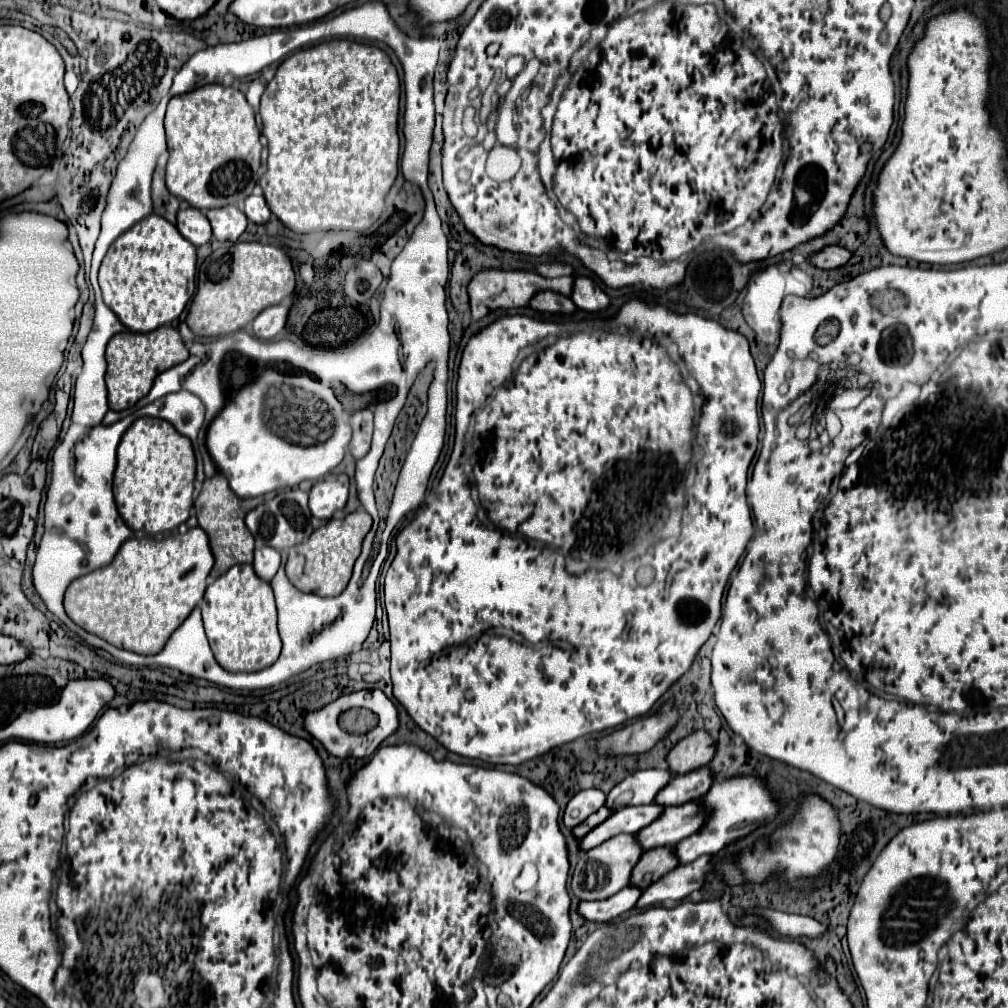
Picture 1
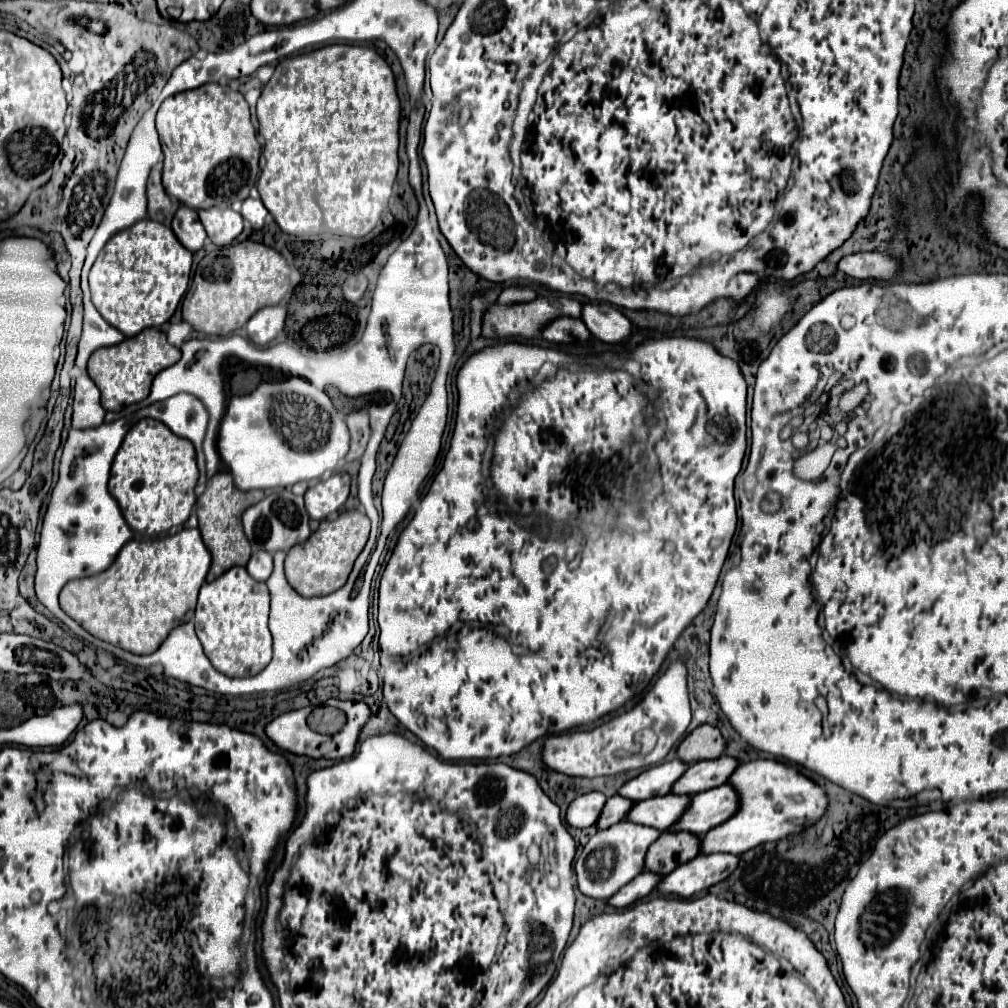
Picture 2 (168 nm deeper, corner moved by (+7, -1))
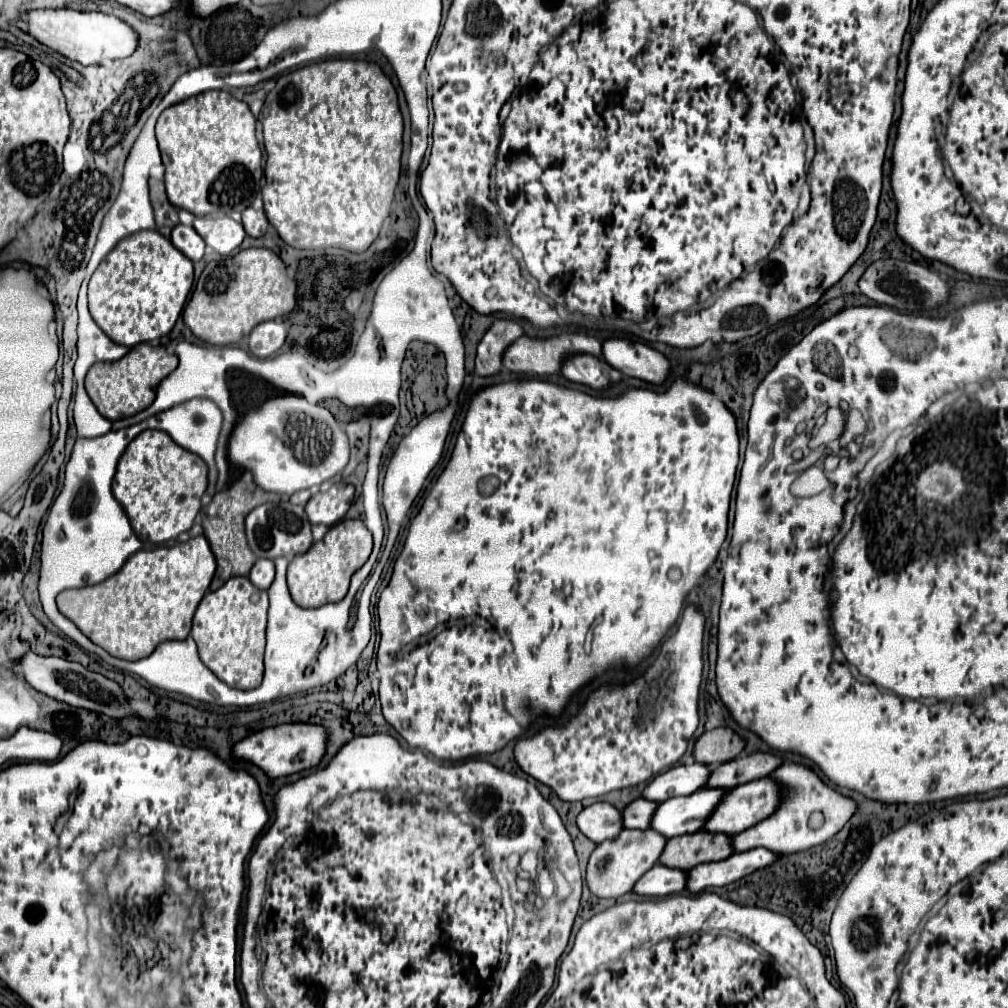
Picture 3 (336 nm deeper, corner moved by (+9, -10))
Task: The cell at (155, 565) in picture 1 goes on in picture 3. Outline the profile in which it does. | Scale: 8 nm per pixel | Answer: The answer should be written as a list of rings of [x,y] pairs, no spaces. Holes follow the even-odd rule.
[[[198,535],[194,539],[188,539],[186,543],[176,543],[174,547],[158,547],[154,551],[136,551],[132,557],[128,557],[128,561],[122,565],[118,573],[114,573],[100,585],[62,591],[56,597],[56,603],[58,603],[60,613],[68,617],[86,637],[90,637],[92,643],[108,651],[112,657],[138,661],[138,659],[148,657],[162,641],[188,637],[194,611],[212,581],[214,569],[216,569],[216,561],[210,551],[210,545],[204,535]]]

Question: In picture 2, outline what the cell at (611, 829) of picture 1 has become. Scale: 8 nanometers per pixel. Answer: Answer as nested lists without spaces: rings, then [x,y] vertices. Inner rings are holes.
[[[666,794],[648,798],[644,802],[636,802],[626,820],[652,826],[664,832],[668,830],[668,826],[674,826],[680,820],[680,816],[690,806],[690,800],[692,800],[690,794]]]

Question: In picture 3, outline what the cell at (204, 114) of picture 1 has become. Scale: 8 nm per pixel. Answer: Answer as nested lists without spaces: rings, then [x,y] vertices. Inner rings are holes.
[[[220,89],[200,93],[164,109],[156,123],[156,139],[162,153],[162,163],[166,167],[166,195],[174,207],[186,209],[196,217],[220,211],[222,215],[230,215],[232,211],[242,213],[250,205],[250,199],[260,191],[262,153],[256,141],[256,119],[250,113],[248,105],[234,99],[228,91]]]

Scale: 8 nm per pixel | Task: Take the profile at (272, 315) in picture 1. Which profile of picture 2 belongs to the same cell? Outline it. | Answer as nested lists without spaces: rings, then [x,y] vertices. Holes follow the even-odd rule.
[[[286,302],[278,304],[278,306],[262,308],[246,324],[248,338],[254,344],[264,346],[278,336],[278,332],[284,328],[284,320],[286,320]]]

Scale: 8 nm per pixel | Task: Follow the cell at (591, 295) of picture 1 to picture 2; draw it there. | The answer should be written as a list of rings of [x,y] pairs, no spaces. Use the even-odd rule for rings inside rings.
[[[586,304],[582,312],[582,322],[598,340],[606,344],[622,344],[632,334],[630,320],[608,304]]]

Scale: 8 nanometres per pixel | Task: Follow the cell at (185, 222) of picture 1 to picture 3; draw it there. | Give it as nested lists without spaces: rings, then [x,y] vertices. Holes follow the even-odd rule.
[[[176,225],[172,229],[170,241],[178,251],[182,251],[190,261],[200,261],[204,255],[204,241],[202,237],[194,231],[194,227],[188,225]]]

